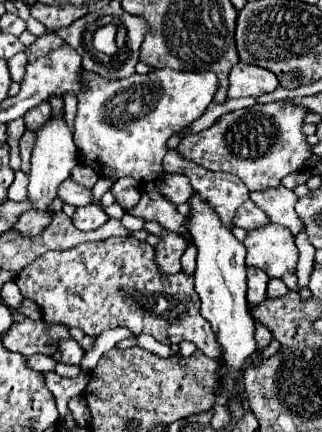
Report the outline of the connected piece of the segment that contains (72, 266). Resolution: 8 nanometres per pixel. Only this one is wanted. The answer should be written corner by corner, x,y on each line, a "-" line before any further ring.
108,237
104,241
80,243
66,251
48,251
22,269
16,283
22,297
40,307
46,323
78,327
92,337
112,327
126,327
136,337
142,333
152,335
164,345
192,341
206,357
218,359
222,355
210,323
198,313
194,277
184,273
162,277
154,269
154,249
144,241

